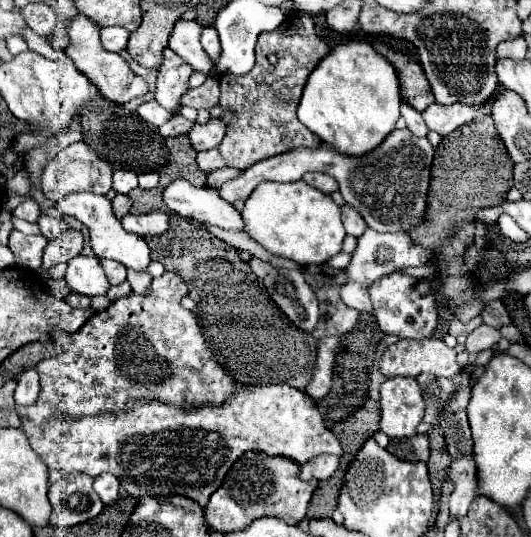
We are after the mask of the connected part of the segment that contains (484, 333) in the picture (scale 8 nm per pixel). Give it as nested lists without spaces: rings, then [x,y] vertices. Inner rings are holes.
[[[480,324],[474,332],[468,334],[468,338],[466,338],[466,350],[472,352],[472,354],[478,354],[478,352],[482,352],[486,348],[496,346],[498,340],[500,340],[500,332],[496,328]]]

